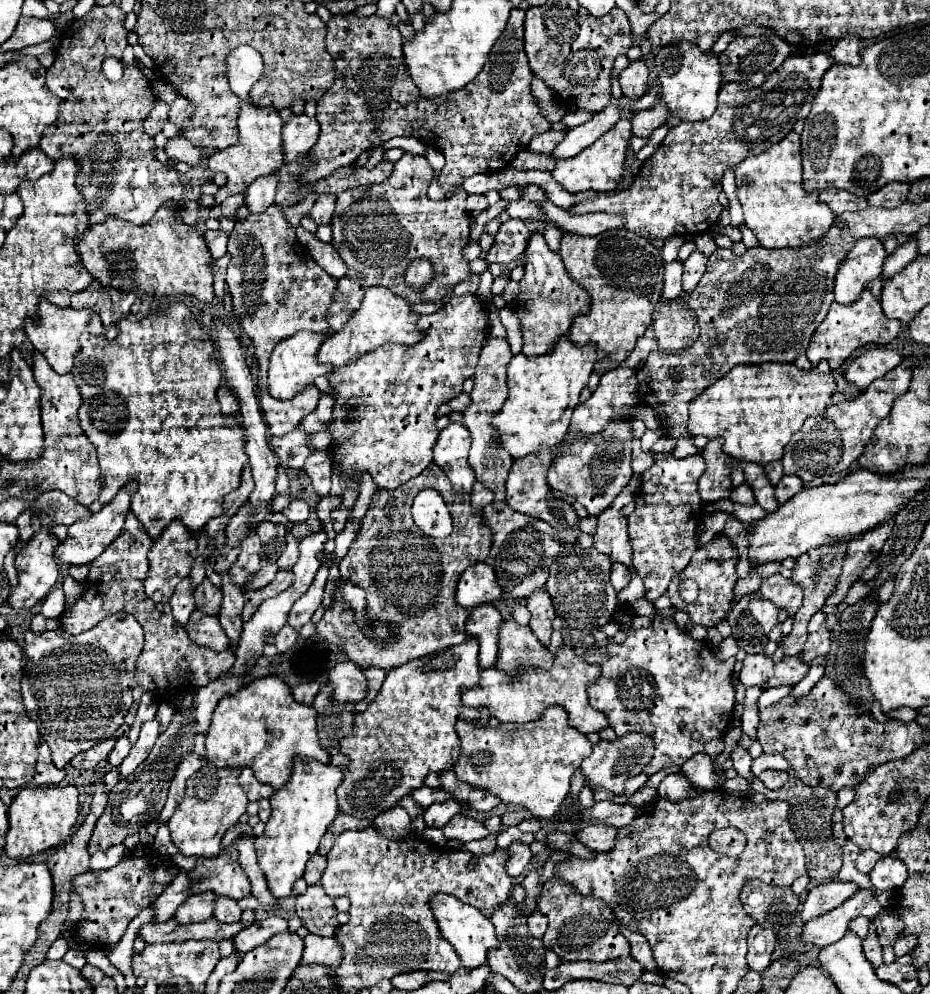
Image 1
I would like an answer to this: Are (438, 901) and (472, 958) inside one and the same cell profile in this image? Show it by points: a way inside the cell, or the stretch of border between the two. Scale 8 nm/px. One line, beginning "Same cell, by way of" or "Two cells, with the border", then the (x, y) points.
Same cell, by way of (444, 909), (455, 920)

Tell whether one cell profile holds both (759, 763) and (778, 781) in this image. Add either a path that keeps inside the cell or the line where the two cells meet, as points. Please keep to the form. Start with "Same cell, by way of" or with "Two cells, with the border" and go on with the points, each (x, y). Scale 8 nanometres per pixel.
Two cells, with the border (758, 777), (763, 771), (766, 771), (767, 769), (788, 771)

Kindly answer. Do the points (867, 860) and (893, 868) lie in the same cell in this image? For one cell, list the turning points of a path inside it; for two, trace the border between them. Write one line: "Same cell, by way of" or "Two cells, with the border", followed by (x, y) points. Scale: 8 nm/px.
Two cells, with the border (869, 874), (871, 874), (871, 871), (877, 866), (877, 863), (880, 863), (886, 856)

